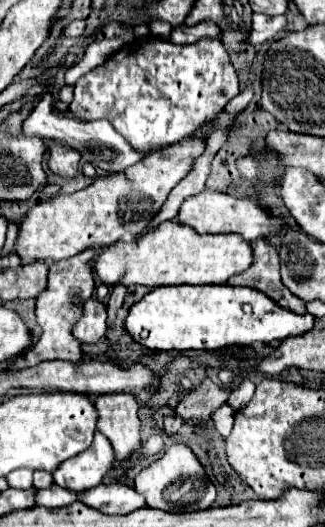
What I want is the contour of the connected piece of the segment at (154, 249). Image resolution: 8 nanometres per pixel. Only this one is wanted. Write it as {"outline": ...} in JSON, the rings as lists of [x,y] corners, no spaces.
{"outline":[[[175,220],[163,222],[157,230],[137,242],[117,242],[95,258],[95,270],[103,284],[141,284],[147,288],[173,284],[225,284],[233,274],[253,264],[253,248],[239,234],[199,236]]]}

